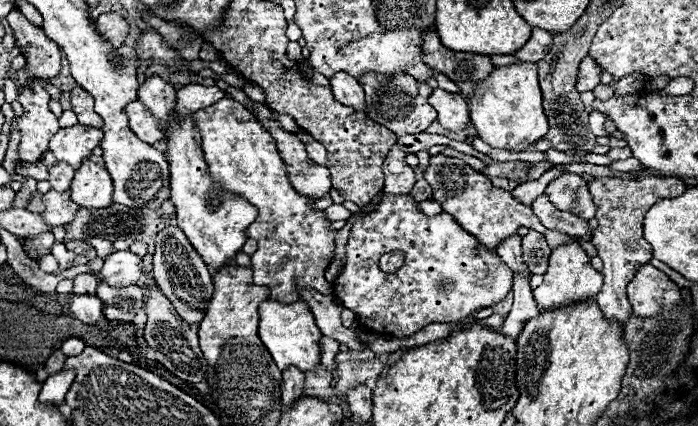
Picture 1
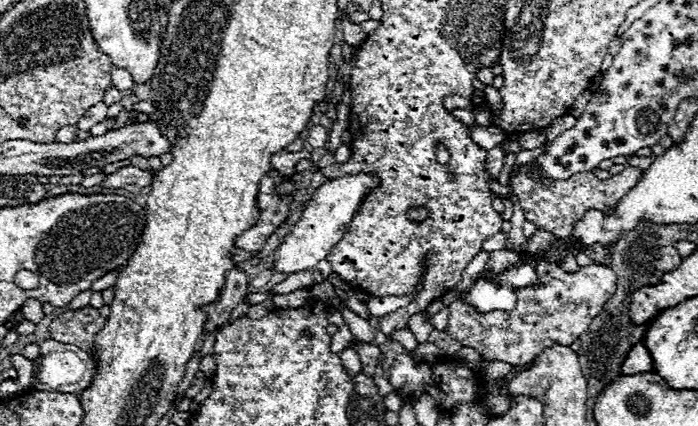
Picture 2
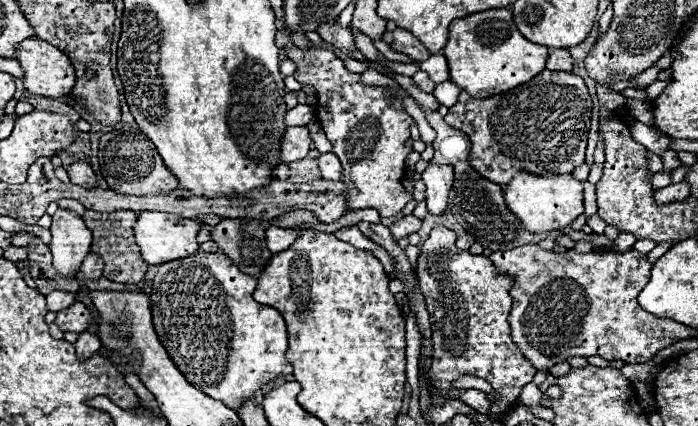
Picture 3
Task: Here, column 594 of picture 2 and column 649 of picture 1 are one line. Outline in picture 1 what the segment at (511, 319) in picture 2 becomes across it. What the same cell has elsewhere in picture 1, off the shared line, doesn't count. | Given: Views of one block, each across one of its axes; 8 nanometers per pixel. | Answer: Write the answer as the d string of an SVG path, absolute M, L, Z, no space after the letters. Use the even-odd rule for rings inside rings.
M650 264L636 272L634 280L626 286L626 294L638 316L660 314L664 308L672 308L680 300L680 288Z

